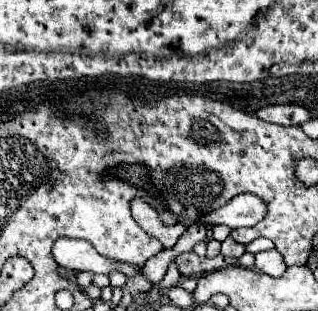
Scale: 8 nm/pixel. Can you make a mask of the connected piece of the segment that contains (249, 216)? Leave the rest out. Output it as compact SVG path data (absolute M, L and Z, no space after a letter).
M244 193L236 195L234 199L230 199L230 203L222 205L214 213L208 213L204 217L204 223L228 225L232 229L240 229L256 225L258 221L264 219L264 215L266 215L266 203L256 195Z

